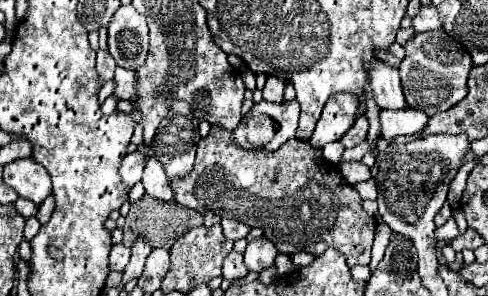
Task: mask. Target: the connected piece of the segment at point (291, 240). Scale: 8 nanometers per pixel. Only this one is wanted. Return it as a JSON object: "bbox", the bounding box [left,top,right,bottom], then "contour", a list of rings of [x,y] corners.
{"bbox":[172,129,376,266],"contour":[[[214,129],[198,143],[196,163],[192,173],[172,179],[172,189],[176,203],[190,207],[198,213],[216,213],[220,217],[238,219],[244,225],[260,227],[264,237],[268,237],[280,253],[292,255],[306,251],[312,255],[324,253],[328,247],[338,249],[346,258],[347,265],[367,266],[371,260],[372,241],[376,231],[376,221],[362,209],[362,199],[358,191],[342,179],[338,167],[322,157],[322,149],[314,149],[308,141],[290,139],[276,151],[268,153],[264,149],[242,149],[234,141],[234,133],[226,129]]]}

